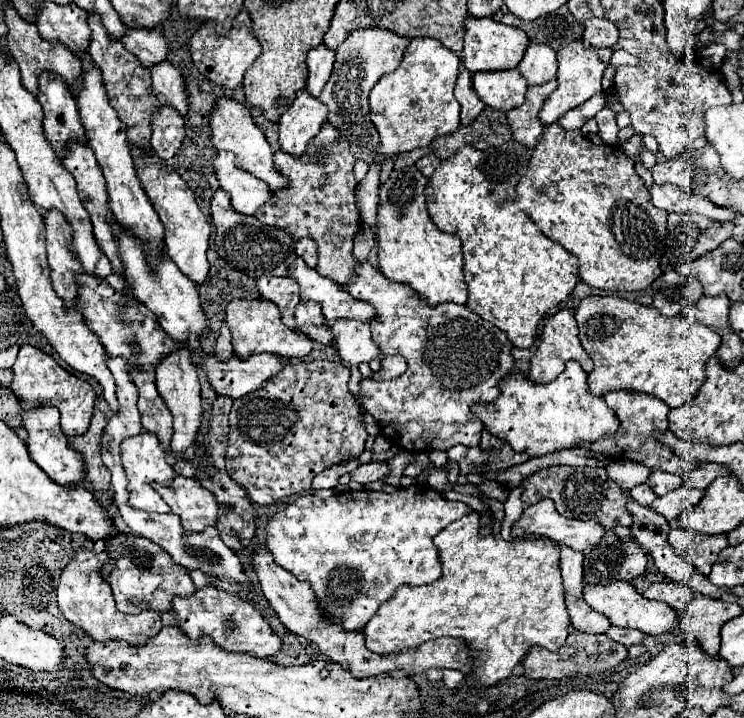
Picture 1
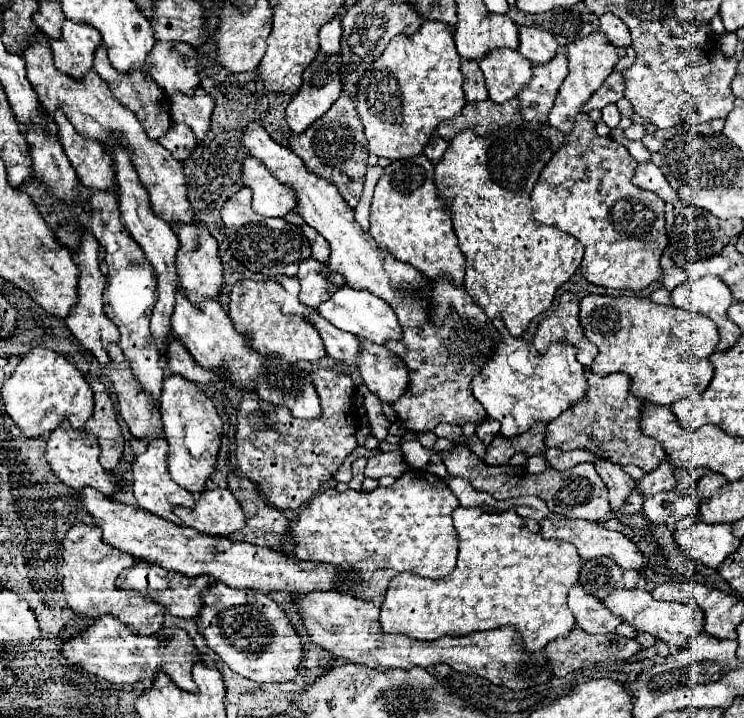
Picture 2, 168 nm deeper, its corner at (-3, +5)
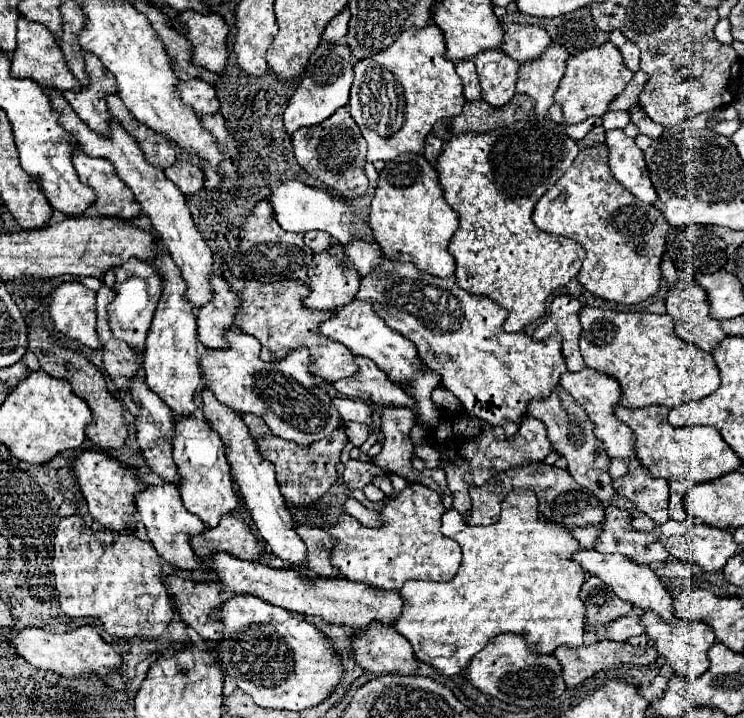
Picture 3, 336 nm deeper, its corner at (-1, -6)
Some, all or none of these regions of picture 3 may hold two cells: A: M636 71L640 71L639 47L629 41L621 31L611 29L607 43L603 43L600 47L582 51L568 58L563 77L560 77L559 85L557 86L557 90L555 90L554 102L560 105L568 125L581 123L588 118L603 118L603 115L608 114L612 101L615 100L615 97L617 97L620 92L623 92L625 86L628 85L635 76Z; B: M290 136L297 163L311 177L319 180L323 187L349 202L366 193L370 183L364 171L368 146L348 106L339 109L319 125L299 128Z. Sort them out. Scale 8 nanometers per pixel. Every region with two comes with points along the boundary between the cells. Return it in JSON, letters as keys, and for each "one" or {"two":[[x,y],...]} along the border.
{"A":{"two":[[608,41],[614,44],[620,52],[623,62],[634,72]]},"B":"one"}

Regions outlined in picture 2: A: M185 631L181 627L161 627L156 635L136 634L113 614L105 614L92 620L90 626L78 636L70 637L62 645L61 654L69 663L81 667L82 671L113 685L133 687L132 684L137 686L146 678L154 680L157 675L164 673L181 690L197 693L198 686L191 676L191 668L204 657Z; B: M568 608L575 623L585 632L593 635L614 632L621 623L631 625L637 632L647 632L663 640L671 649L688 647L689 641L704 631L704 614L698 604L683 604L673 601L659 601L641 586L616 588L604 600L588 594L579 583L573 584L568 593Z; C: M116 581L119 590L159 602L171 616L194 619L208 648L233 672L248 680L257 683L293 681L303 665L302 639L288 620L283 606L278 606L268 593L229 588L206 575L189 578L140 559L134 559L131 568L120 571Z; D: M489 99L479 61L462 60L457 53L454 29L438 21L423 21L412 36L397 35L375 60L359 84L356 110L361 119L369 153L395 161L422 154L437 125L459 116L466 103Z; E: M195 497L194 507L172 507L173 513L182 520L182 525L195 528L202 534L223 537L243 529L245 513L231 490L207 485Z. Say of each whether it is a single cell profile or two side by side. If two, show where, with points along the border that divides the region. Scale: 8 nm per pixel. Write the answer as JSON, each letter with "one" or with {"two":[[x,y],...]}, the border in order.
{"A":"one","B":{"two":[[602,601],[612,613],[623,622]]},"C":{"two":[[213,581],[200,595],[201,604],[194,619]]},"D":{"two":[[462,60],[460,64],[460,72],[462,74],[461,89],[466,102]]},"E":"one"}

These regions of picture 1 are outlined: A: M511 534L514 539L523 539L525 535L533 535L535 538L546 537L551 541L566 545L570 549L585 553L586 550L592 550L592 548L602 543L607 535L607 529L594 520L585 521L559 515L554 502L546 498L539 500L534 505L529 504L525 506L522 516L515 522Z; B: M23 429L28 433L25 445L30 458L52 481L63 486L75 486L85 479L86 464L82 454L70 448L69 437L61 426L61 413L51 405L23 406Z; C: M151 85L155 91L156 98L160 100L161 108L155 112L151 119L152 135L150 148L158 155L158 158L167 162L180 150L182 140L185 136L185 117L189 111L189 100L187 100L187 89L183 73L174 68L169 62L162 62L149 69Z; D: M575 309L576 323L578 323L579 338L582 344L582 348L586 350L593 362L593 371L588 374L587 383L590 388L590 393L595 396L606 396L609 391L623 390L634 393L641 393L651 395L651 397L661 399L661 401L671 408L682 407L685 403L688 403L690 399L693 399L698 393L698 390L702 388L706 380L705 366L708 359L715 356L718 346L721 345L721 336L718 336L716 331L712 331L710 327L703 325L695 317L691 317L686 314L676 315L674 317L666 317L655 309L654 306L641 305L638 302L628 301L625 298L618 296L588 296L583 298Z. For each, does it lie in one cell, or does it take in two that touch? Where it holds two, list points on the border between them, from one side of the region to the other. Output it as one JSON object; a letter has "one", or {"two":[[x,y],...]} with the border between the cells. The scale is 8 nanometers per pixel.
{"A":"one","B":"one","C":{"two":[[161,106],[164,104],[169,105],[184,118]]},"D":"one"}

